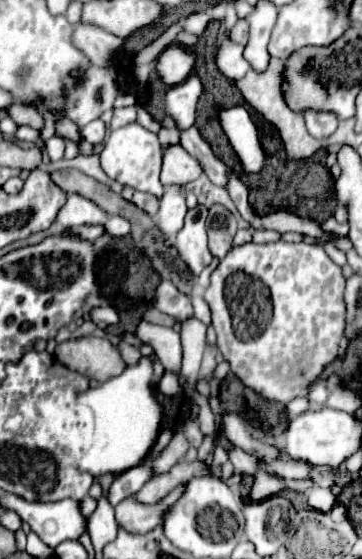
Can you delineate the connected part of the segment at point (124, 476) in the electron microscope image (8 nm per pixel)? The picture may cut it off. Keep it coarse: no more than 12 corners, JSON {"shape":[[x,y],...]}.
{"shape":[[147,465],[115,475],[107,499],[115,507],[153,477]]}

